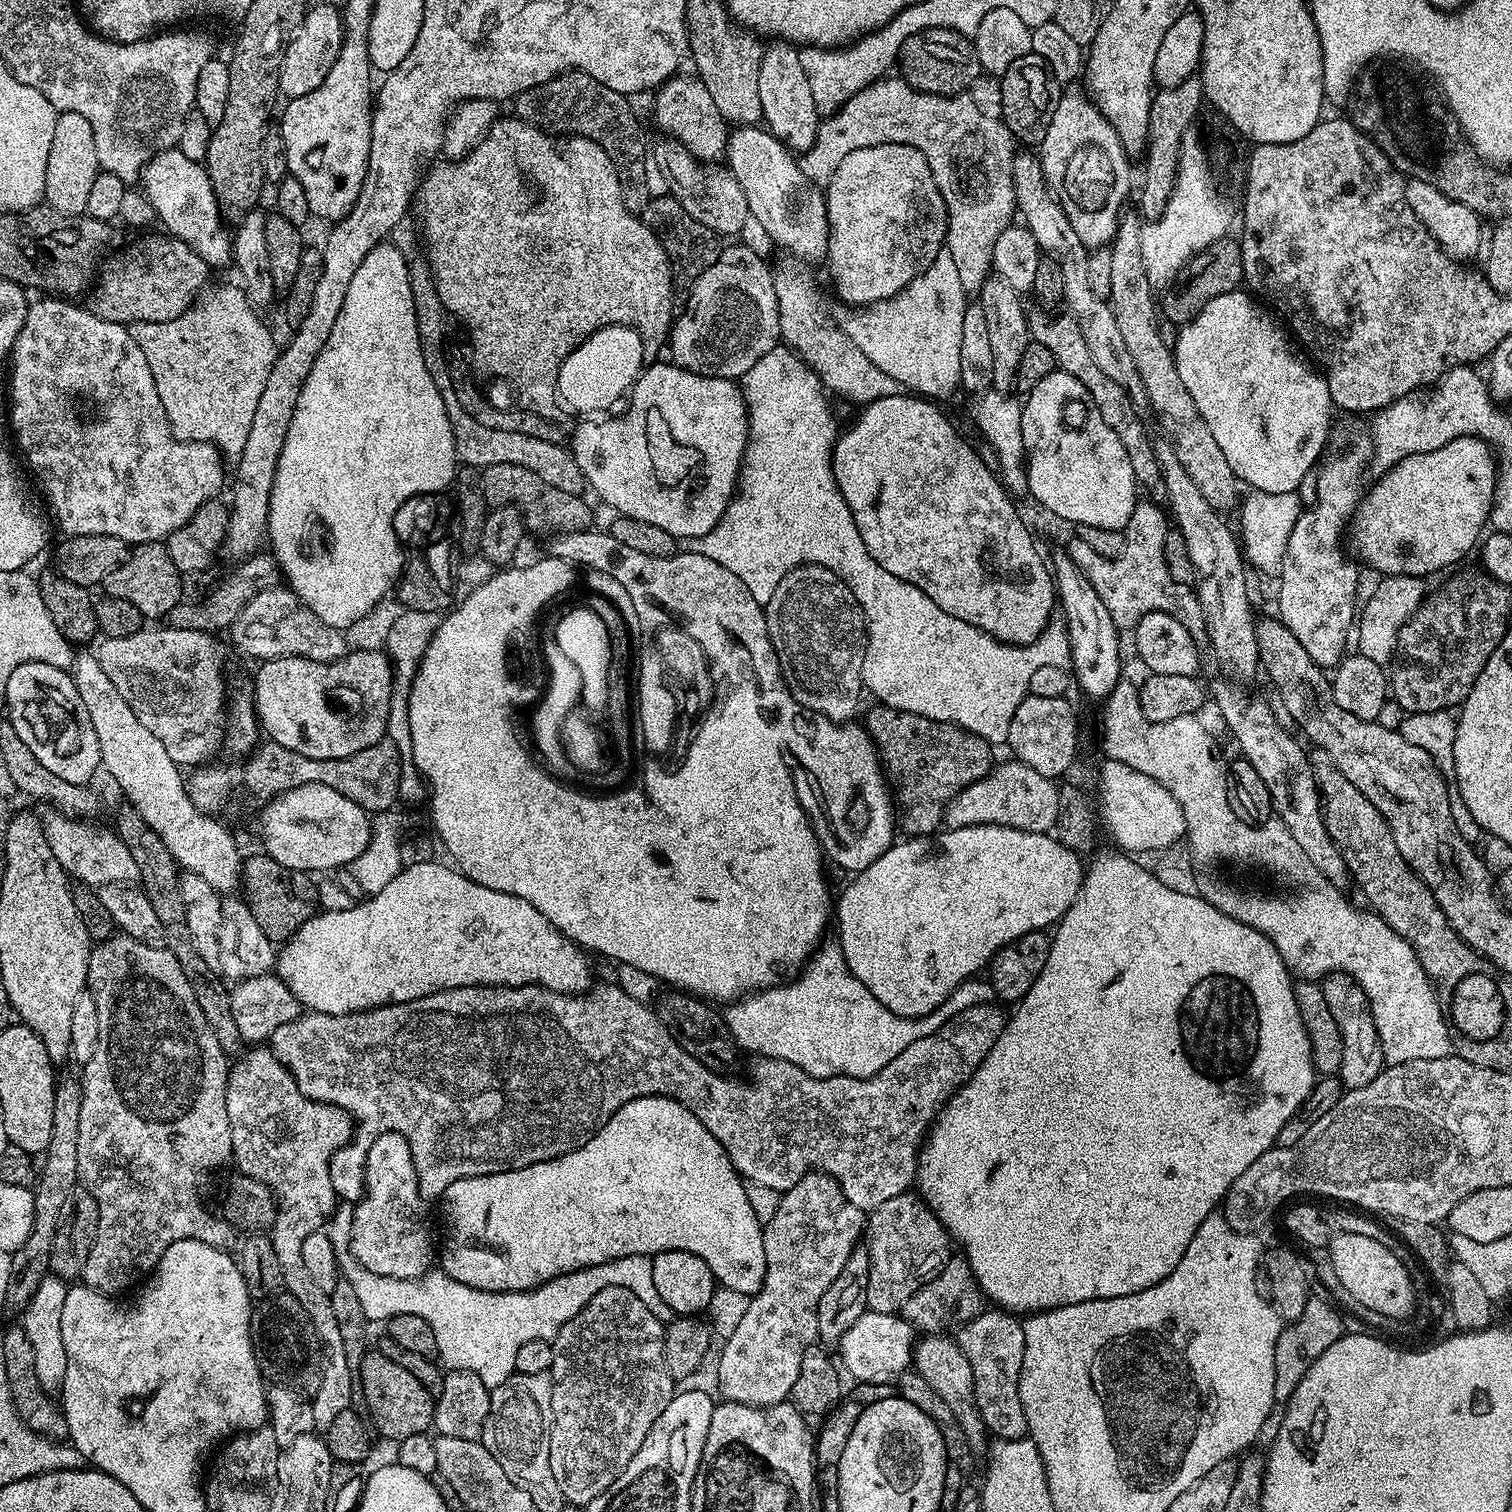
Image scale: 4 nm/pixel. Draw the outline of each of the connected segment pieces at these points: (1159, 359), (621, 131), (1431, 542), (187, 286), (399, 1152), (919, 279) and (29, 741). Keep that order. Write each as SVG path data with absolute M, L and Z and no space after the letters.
M1125 211L1116 227L1116 237L1112 239L1110 254L1110 294L1106 298L1112 306L1112 313L1118 322L1118 331L1126 341L1126 350L1130 350L1130 358L1134 358L1134 366L1138 370L1138 378L1144 387L1144 398L1147 407L1152 407L1156 420L1160 423L1163 435L1172 445L1174 454L1178 454L1178 462L1186 466L1186 474L1194 478L1194 486L1202 490L1202 498L1214 506L1221 514L1235 509L1242 500L1241 481L1237 480L1234 470L1230 470L1230 462L1226 462L1214 434L1210 434L1210 426L1202 422L1202 414L1198 414L1198 406L1194 398L1182 386L1182 378L1178 378L1176 358L1173 349L1160 337L1158 320L1158 304L1152 301L1154 290L1146 278L1146 266L1142 266L1142 217L1139 211Z
M564 72L561 76L554 77L550 82L534 86L529 92L521 92L515 97L515 115L521 120L527 120L538 128L543 128L549 134L571 134L573 136L590 136L596 139L598 146L606 150L613 160L632 168L644 156L644 140L640 137L640 124L632 113L629 97L610 90L610 86L602 86L594 78L584 72Z
M1456 436L1453 440L1448 440L1446 446L1442 446L1438 450L1430 450L1429 452L1402 458L1402 462L1391 465L1391 467L1385 471L1388 473L1386 473L1373 488L1371 485L1371 487L1365 491L1360 501L1360 505L1356 507L1356 514L1352 517L1350 525L1350 540L1352 536L1352 544L1356 547L1357 554L1360 555L1374 571L1380 572L1379 575L1381 577L1422 576L1431 578L1435 572L1440 572L1443 568L1448 568L1451 564L1458 563L1459 560L1475 546L1475 544L1477 547L1478 541L1481 539L1482 533L1489 523L1492 514L1492 500L1496 497L1497 471L1498 464L1494 459L1493 449L1490 447L1487 440L1482 440L1479 436Z
M159 235L144 236L137 244L130 245L128 252L121 256L109 255L103 261L94 288L96 301L90 304L95 316L125 326L138 322L170 322L170 318L178 318L196 303L210 275L208 263L191 244L175 236Z
M381 1132L379 1136L371 1141L372 1145L367 1145L362 1161L362 1195L355 1201L352 1213L352 1256L366 1270L374 1274L382 1274L386 1278L398 1278L399 1280L413 1280L423 1276L434 1264L434 1248L432 1252L432 1224L428 1221L428 1208L424 1195L418 1190L418 1178L416 1177L416 1167L410 1154L410 1146L401 1132Z
M942 250L918 275L913 278L898 294L894 294L889 300L879 300L873 304L853 307L844 317L839 317L840 329L882 370L890 374L894 382L898 382L909 393L918 397L925 397L933 402L941 402L960 383L959 370L961 369L961 339L962 320L966 305L966 293L958 282L958 270L954 266L954 258L946 250Z
M26 662L18 666L14 674L10 674L3 699L8 703L7 719L11 721L18 737L22 738L22 742L30 748L38 762L42 762L51 773L72 784L87 785L96 768L98 772L101 767L98 734L94 734L90 714L86 714L86 706L82 698L78 698L78 690L71 675L65 669L55 668L46 662Z

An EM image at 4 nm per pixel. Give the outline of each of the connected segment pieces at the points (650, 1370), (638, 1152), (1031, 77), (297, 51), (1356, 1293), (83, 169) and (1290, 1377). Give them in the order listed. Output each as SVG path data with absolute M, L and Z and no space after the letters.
M606 1286L606 1290L594 1294L594 1298L590 1298L590 1302L586 1302L584 1309L578 1314L574 1314L574 1318L570 1318L570 1322L566 1322L566 1326L562 1326L562 1330L558 1330L556 1339L551 1341L552 1429L548 1435L550 1470L554 1470L554 1478L558 1481L558 1486L567 1503L583 1506L594 1498L598 1498L598 1494L602 1494L602 1490L606 1490L606 1486L610 1486L610 1482L614 1482L614 1478L618 1478L618 1474L622 1474L622 1470L628 1465L630 1458L634 1458L634 1454L638 1454L638 1446L642 1446L642 1442L646 1442L646 1434L650 1434L650 1426L654 1426L654 1422L658 1422L658 1414L662 1414L662 1410L666 1410L666 1406L672 1401L674 1381L666 1370L664 1361L664 1329L665 1325L661 1320L654 1314L650 1314L650 1310L646 1310L645 1304L639 1298L634 1298L634 1294L630 1290L626 1290L622 1286Z
M665 1096L634 1098L634 1102L626 1102L626 1106L619 1108L601 1128L597 1128L589 1135L582 1147L572 1152L518 1170L471 1176L462 1178L458 1182L450 1182L450 1186L446 1186L442 1197L444 1224L448 1227L448 1233L444 1236L444 1249L441 1252L439 1249L438 1252L438 1264L450 1278L466 1286L474 1286L478 1290L528 1292L531 1288L538 1287L539 1284L545 1284L547 1280L553 1280L574 1270L598 1266L602 1262L610 1262L627 1256L656 1257L660 1252L666 1251L689 1251L690 1254L696 1254L698 1258L706 1262L719 1287L738 1290L738 1294L746 1294L751 1298L759 1292L766 1278L766 1250L764 1249L763 1227L758 1222L758 1218L754 1218L754 1210L750 1206L750 1201L746 1199L744 1186L745 1181L730 1162L722 1142L718 1142L718 1138L714 1138L714 1134L710 1134L710 1130L706 1130L706 1126L698 1122L698 1118L690 1114L690 1110L686 1110L686 1106Z
M1034 51L1026 53L1010 66L999 77L1000 112L1004 125L1011 130L1013 137L1024 146L1038 146L1046 138L1046 130L1050 126L1050 118L1054 118L1054 110L1062 95L1061 85L1052 77L1048 63Z
M313 3L293 28L296 29L291 29L285 39L280 58L280 96L284 98L310 94L310 90L318 90L326 82L326 74L330 74L330 66L334 66L342 50L345 34L341 9L332 4Z
M1338 1234L1326 1245L1328 1260L1332 1263L1335 1283L1360 1302L1367 1310L1385 1315L1391 1320L1407 1320L1417 1309L1414 1278L1408 1268L1383 1244L1380 1236L1366 1234Z
M59 113L54 126L54 139L50 141L50 158L46 158L44 200L47 207L67 216L85 215L90 189L94 186L94 178L101 170L98 150L94 150L94 130L90 130L90 122L86 122L82 114Z
M1308 1299L1306 1310L1302 1310L1296 1320L1281 1327L1280 1337L1274 1346L1274 1398L1277 1402L1286 1402L1292 1397L1306 1370L1310 1370L1312 1363L1326 1354L1326 1350L1330 1350L1330 1346L1334 1346L1345 1332L1343 1318L1326 1301Z

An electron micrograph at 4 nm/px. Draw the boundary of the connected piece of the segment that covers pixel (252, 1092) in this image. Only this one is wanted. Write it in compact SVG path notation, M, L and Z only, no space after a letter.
M267 1047L245 1051L231 1065L226 1086L226 1114L228 1115L228 1130L232 1134L232 1160L239 1171L245 1176L254 1178L265 1184L276 1198L276 1221L270 1229L274 1254L278 1254L278 1266L282 1266L284 1284L295 1289L296 1296L302 1302L302 1307L310 1318L320 1339L320 1381L315 1392L311 1393L310 1403L314 1410L316 1428L326 1430L338 1414L351 1409L350 1373L346 1366L346 1353L342 1346L338 1322L335 1321L334 1310L331 1308L329 1293L318 1290L306 1274L306 1266L302 1266L302 1242L310 1238L310 1234L321 1231L326 1221L338 1207L338 1197L334 1175L328 1169L328 1163L333 1163L336 1152L349 1143L354 1136L354 1120L343 1108L332 1104L321 1104L319 1100L310 1100L300 1093L292 1073L284 1067L273 1052Z

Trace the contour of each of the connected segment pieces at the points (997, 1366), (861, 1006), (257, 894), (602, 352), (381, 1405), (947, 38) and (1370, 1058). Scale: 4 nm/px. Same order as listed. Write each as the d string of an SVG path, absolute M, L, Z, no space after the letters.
M985 1310L968 1324L960 1325L954 1339L972 1367L974 1398L985 1429L991 1435L993 1432L996 1440L1019 1440L1028 1430L1020 1401L1020 1367L1026 1346L1024 1325L1007 1310L992 1311L996 1312Z
M821 943L817 947L799 975L792 978L797 980L792 980L789 984L780 982L775 986L761 988L758 992L731 1001L725 1007L728 1009L723 1009L722 1015L728 1023L732 1039L743 1051L745 1048L748 1052L757 1052L755 1055L760 1058L794 1062L794 1066L818 1078L849 1076L865 1080L894 1062L894 1058L898 1058L898 1054L902 1054L902 1050L906 1050L910 1042L918 1042L918 1038L938 1030L947 1020L954 1018L954 1014L962 1014L962 1010L970 1010L970 1006L990 1004L996 1000L996 991L987 979L973 978L959 984L950 994L950 998L946 998L946 1002L942 1002L942 1006L938 1006L930 1014L918 1016L915 1020L899 1016L886 1010L886 1006L882 1006L882 1002L878 1002L878 998L874 998L874 994L870 994L870 990L866 990L866 986L858 982L858 978L854 978L854 974L846 966L846 958L839 943L828 943Z
M267 854L259 855L252 856L249 860L247 857L243 861L242 896L248 909L254 914L254 922L258 922L258 926L262 926L262 934L266 934L266 938L270 938L273 944L280 946L289 940L311 916L317 915L317 885L314 882L312 884L313 877L309 873L282 866L278 862L274 862L274 858L270 858Z
M619 324L602 327L588 336L560 364L557 393L566 406L568 404L584 412L580 414L601 413L598 411L610 407L631 389L643 371L644 355L646 349L635 328Z
M368 1350L365 1353L361 1380L368 1407L367 1419L371 1427L375 1431L377 1428L386 1439L399 1442L419 1432L427 1433L433 1427L432 1415L436 1409L434 1397L428 1393L426 1386L422 1386L422 1382L418 1382L418 1378L414 1378L414 1374L410 1374L410 1370L398 1366L398 1362L390 1362L383 1352Z
M927 28L911 35L900 47L898 60L902 66L901 77L911 88L936 96L961 95L983 73L975 43L950 28Z
M1334 972L1323 977L1322 987L1326 1006L1330 1006L1330 1014L1334 1014L1338 1030L1342 1030L1342 1066L1338 1073L1340 1082L1345 1089L1366 1086L1374 1082L1374 1078L1378 1078L1378 1074L1386 1067L1378 1030L1374 1026L1372 1011L1368 1009L1366 994L1362 986L1358 986L1356 979L1347 976L1345 972Z

